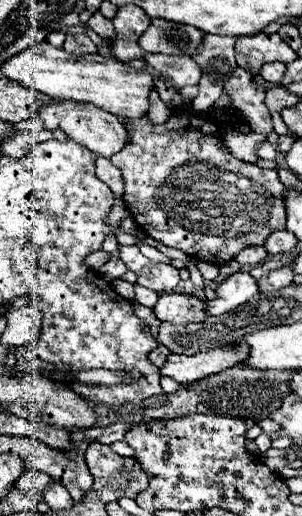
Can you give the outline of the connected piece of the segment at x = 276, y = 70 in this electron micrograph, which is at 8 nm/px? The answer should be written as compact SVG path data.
M268 63L268 65L262 65L260 77L272 85L278 85L284 77L284 69L286 69L284 63Z

